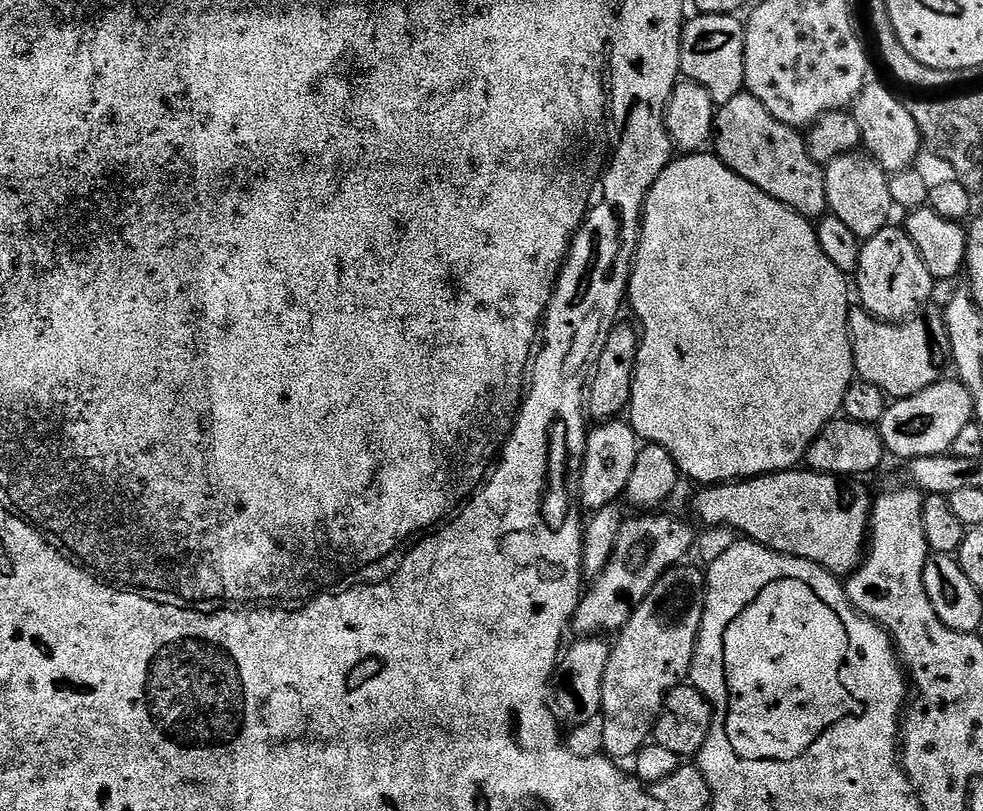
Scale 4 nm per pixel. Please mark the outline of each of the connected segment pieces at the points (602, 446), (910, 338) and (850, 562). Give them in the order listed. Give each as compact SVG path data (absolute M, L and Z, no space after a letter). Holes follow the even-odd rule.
M627 419L606 420L597 423L595 427L593 432L591 429L587 433L584 459L578 472L578 500L589 510L617 503L627 493L630 474L634 474L634 462L642 447L640 437Z
M856 306L848 314L848 331L852 333L852 353L856 363L856 376L878 386L890 398L904 400L907 396L918 394L937 384L945 375L944 363L949 363L950 352L947 347L948 331L943 315L929 322L928 328L923 319L913 318L907 322L889 324ZM936 344L941 348L936 352Z
M793 470L791 472L772 472L768 476L753 476L739 482L725 482L715 486L705 487L700 490L696 496L696 512L700 515L700 520L704 524L709 524L712 528L733 528L734 531L740 532L747 539L753 540L755 544L761 544L774 552L783 552L786 556L797 556L803 560L814 562L818 566L822 566L825 570L832 573L837 578L847 578L860 567L865 555L866 545L870 539L870 525L872 522L872 508L874 505L874 496L868 493L868 488L864 482L853 482L848 478L839 476L828 476L825 472L814 472L811 470Z

